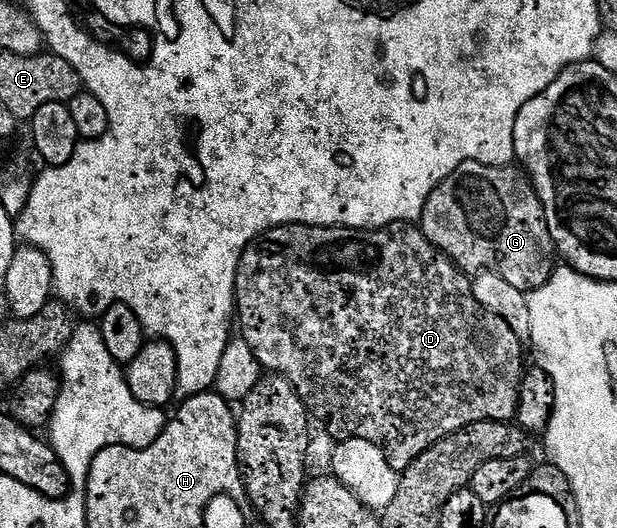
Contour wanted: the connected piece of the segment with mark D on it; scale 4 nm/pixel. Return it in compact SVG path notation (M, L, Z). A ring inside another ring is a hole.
M394 222L391 226L380 226L377 228L367 228L365 230L354 230L351 226L304 226L301 224L291 224L288 226L274 226L266 233L254 238L246 245L246 250L242 254L242 259L238 265L238 279L236 280L236 318L242 322L241 337L246 338L248 344L255 350L255 356L258 357L259 364L267 371L282 374L296 388L300 400L304 403L307 411L315 419L318 418L331 430L332 433L338 434L339 439L344 438L363 438L372 444L376 444L384 452L388 464L399 472L408 469L422 453L428 448L432 448L440 439L446 438L449 434L454 434L458 430L463 430L466 426L471 426L477 422L508 422L511 421L518 413L518 401L520 400L522 377L524 365L522 366L522 348L524 342L517 338L516 332L513 331L508 322L501 315L494 312L489 305L482 306L477 302L476 296L473 295L471 279L460 269L459 263L454 259L443 254L438 247L431 244L426 238L426 233L417 225L407 224L405 222Z

